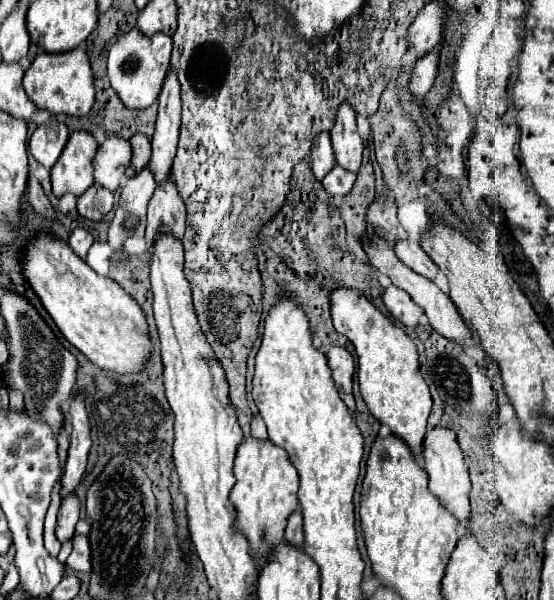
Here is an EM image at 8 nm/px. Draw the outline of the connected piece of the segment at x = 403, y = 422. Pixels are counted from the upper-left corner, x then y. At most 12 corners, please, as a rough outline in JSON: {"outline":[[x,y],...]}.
{"outline":[[353,290],[331,294],[359,390],[423,454],[431,394],[413,340]]}

